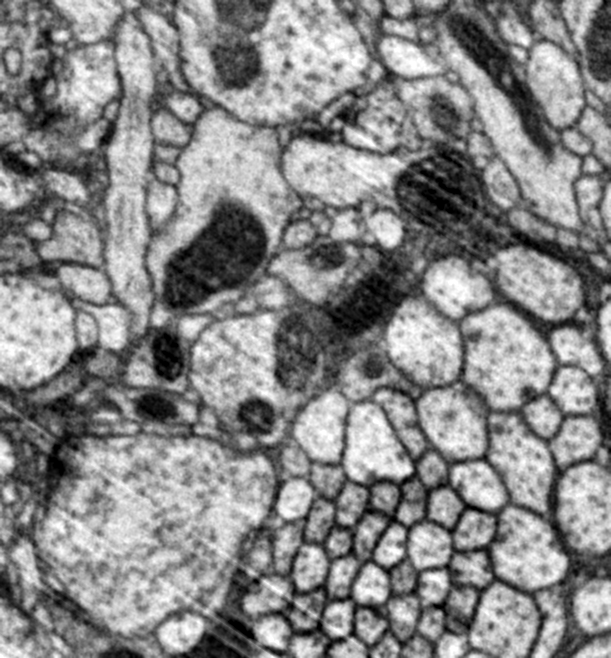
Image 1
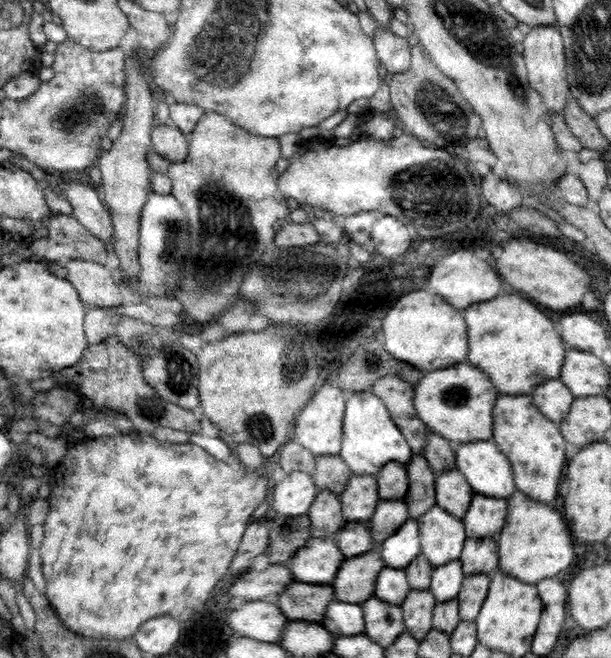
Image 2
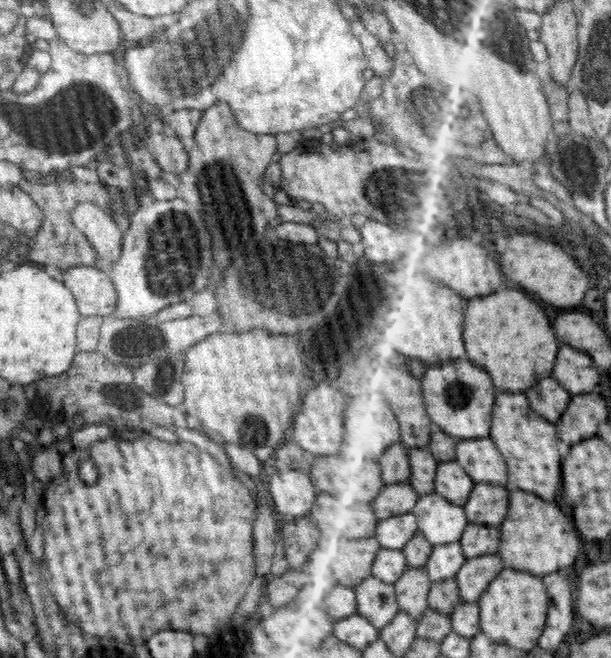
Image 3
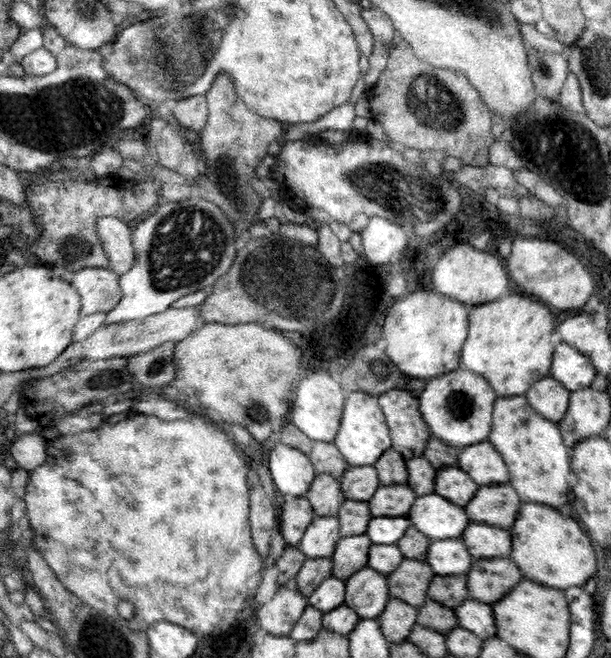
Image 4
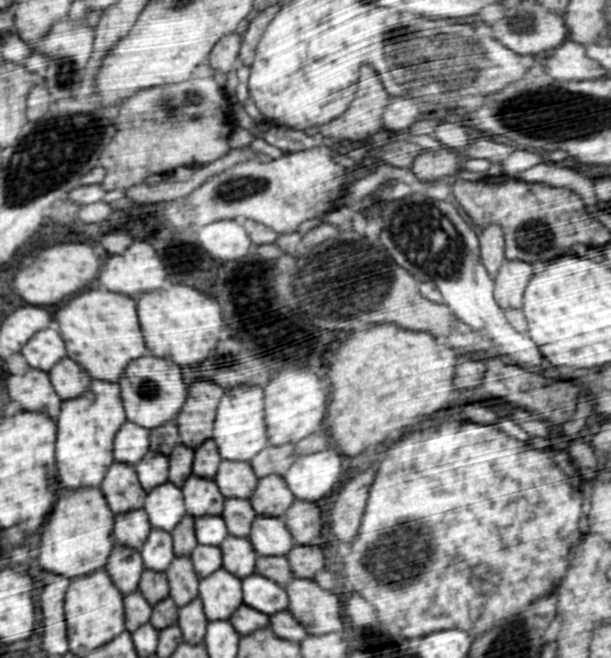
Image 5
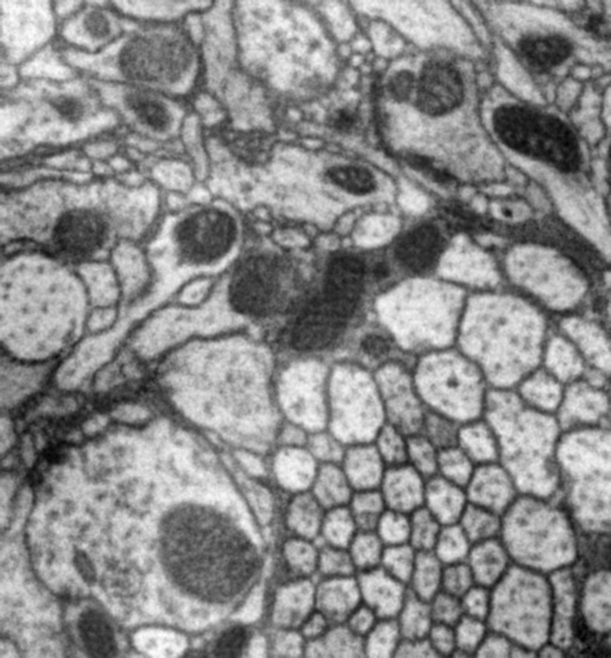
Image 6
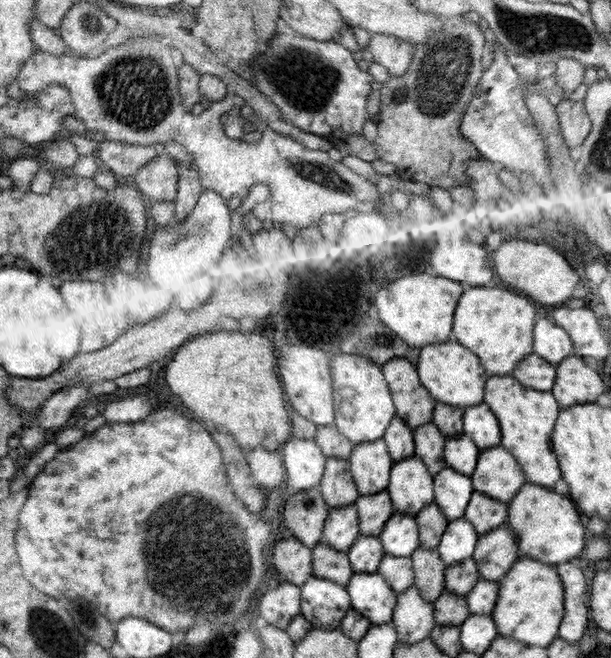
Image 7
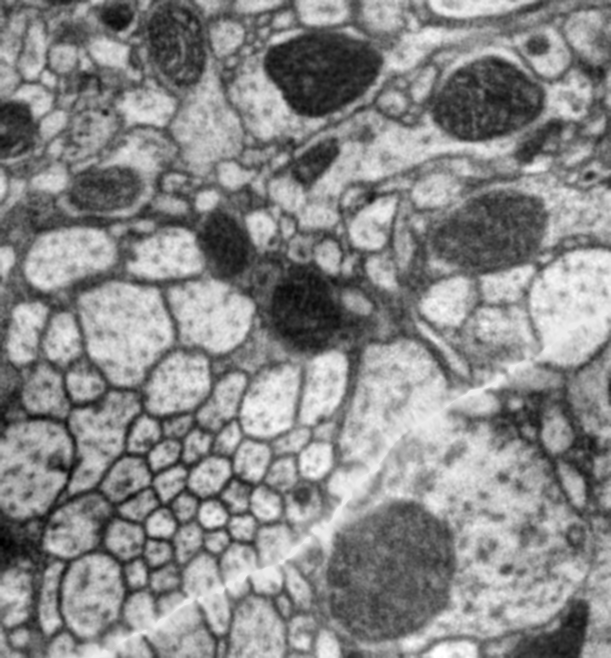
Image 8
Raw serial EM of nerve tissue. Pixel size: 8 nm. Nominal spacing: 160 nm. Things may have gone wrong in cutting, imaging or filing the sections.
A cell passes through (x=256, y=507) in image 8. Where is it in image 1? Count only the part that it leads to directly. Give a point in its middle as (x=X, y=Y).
(x=312, y=567)

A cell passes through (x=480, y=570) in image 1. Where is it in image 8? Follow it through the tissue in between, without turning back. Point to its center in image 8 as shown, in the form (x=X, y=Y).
(x=136, y=508)

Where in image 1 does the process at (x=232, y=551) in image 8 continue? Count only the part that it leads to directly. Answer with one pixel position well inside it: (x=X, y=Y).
(x=373, y=622)

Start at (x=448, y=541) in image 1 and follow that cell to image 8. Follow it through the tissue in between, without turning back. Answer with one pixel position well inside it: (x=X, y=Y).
(x=169, y=482)

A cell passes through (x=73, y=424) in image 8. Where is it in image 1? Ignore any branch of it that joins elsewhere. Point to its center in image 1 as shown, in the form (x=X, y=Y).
(x=524, y=461)

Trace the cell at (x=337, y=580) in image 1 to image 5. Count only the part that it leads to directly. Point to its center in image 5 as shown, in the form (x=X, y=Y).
(x=237, y=556)

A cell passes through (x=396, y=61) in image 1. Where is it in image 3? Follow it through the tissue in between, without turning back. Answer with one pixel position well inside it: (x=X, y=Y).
(x=378, y=61)

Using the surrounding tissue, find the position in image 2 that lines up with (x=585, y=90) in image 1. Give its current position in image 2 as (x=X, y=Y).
(x=576, y=86)

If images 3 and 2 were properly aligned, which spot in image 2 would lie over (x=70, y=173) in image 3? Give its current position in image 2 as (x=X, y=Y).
(x=73, y=166)

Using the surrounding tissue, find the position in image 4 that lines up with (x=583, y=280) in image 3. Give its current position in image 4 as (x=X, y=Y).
(x=587, y=284)

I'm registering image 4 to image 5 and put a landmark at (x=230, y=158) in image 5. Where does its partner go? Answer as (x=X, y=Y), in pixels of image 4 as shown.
(x=373, y=147)

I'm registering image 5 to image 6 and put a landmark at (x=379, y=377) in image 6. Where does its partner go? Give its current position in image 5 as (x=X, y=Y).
(x=219, y=389)

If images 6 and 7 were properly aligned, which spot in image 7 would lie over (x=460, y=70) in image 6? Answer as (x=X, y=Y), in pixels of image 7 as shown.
(x=463, y=75)

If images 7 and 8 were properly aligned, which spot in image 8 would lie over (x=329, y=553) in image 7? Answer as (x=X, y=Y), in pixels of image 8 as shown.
(x=276, y=537)

